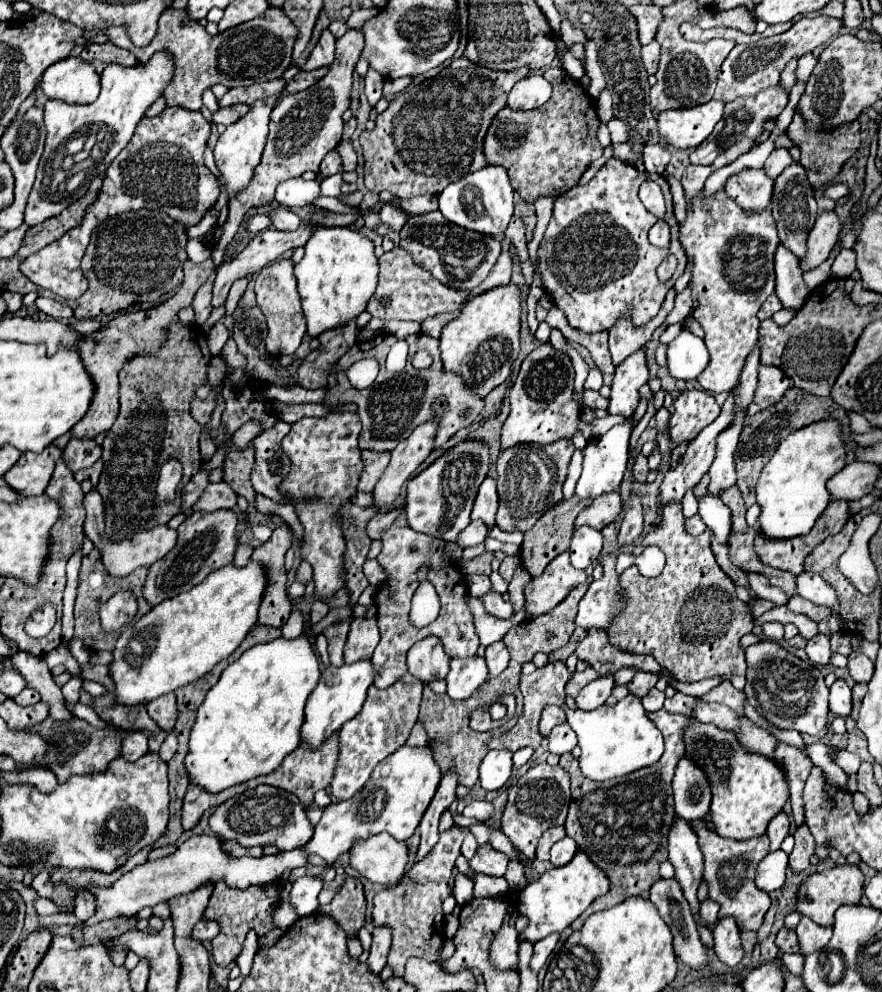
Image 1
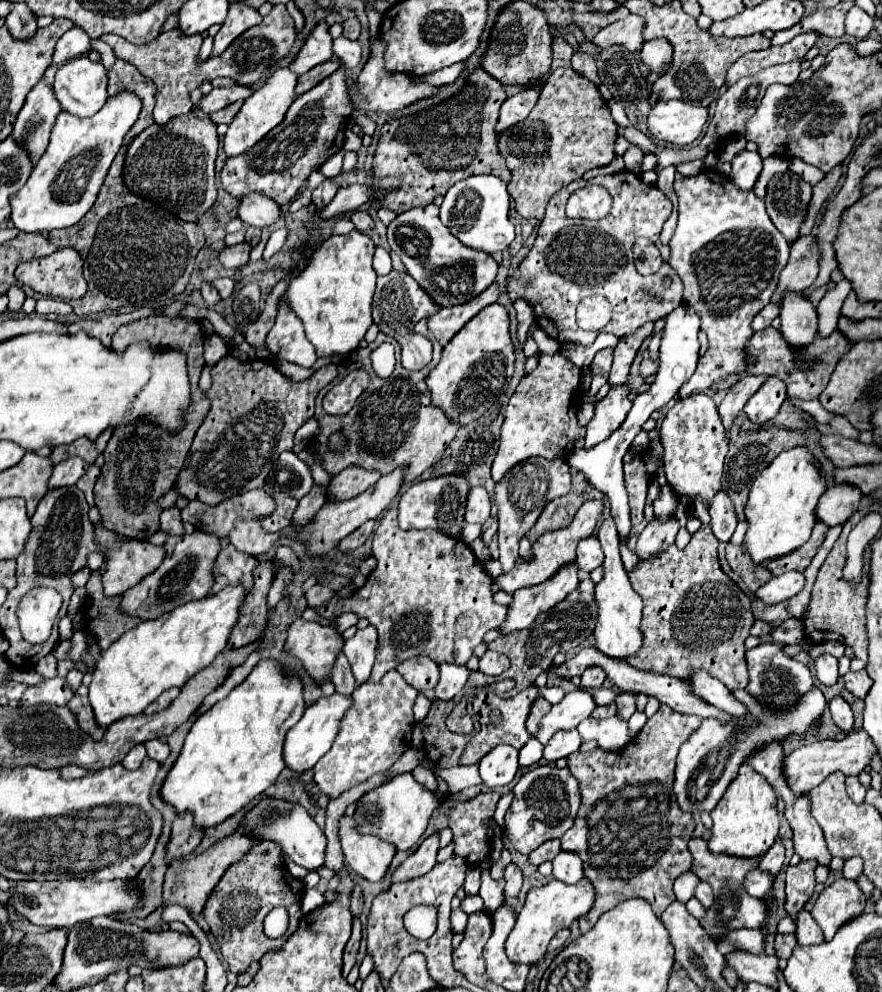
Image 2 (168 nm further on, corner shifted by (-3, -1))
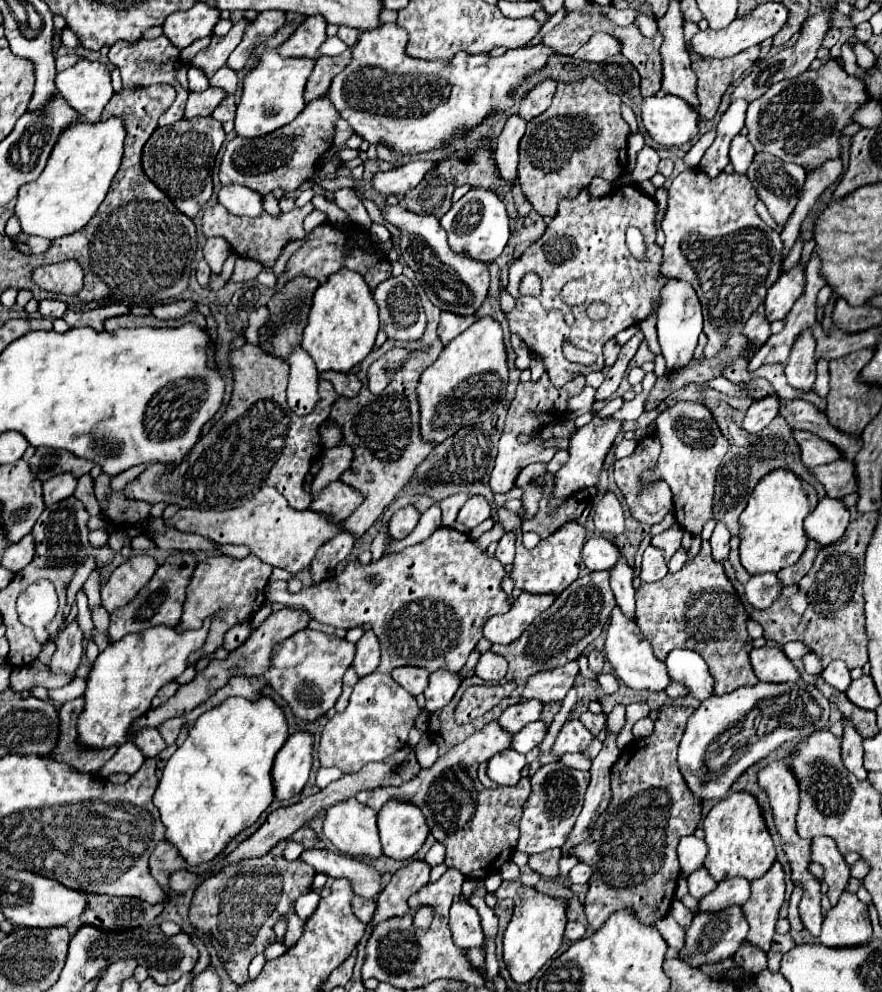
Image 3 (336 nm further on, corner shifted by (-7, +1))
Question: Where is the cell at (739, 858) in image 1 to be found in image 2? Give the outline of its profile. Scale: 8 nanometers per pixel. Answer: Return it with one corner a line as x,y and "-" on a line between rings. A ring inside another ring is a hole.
693,838
689,842
689,850
693,854
691,872
695,872
701,880
709,882
715,892
715,904
711,906
711,910
707,910
707,916
701,920
707,934
711,934
715,938
715,934
725,932
725,930
717,930
717,928
729,928
729,930
731,928
761,928
767,918
767,902
761,898
749,896
743,886
747,872
751,872
759,866
761,856
759,858
739,858
739,856
715,854
707,848
707,840
703,840
703,838

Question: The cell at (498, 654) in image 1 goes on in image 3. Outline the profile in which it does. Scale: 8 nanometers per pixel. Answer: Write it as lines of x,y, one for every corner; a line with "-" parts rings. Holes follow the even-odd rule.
487,650
481,654
477,666
475,666
475,676
483,678
485,682
497,682
505,676
507,672
507,660
503,660
499,654

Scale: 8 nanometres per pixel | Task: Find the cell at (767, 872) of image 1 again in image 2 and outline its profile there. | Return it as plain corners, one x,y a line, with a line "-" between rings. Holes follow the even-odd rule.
759,868
751,870
745,880
747,892
755,898
765,898
765,894
773,888
773,884
775,884
775,876
771,872
763,872

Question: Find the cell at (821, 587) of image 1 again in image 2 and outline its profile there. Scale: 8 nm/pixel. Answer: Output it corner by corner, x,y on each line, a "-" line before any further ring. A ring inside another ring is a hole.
787,572
781,576
773,576
763,588
759,588
755,594
767,604
777,604
793,598
797,592
805,588
805,574
803,572

